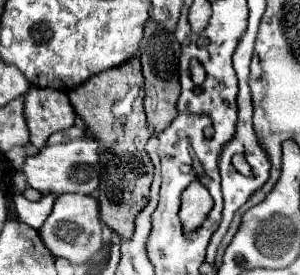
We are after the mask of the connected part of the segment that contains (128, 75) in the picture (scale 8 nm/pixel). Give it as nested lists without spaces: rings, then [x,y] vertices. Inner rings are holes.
[[[132,57],[110,71],[102,71],[90,77],[90,81],[68,91],[68,99],[76,115],[86,123],[86,133],[98,141],[98,151],[102,153],[102,165],[100,165],[102,169],[100,169],[100,185],[98,185],[100,217],[110,229],[114,229],[124,239],[132,235],[134,217],[148,203],[148,191],[150,191],[152,171],[154,171],[154,165],[148,153],[144,151],[144,145],[152,137],[152,133],[146,129],[142,97],[134,101],[130,115],[124,115],[120,119],[112,115],[112,105],[118,99],[122,99],[128,93],[128,89],[134,85],[144,87],[144,77],[142,77],[138,57]]]

